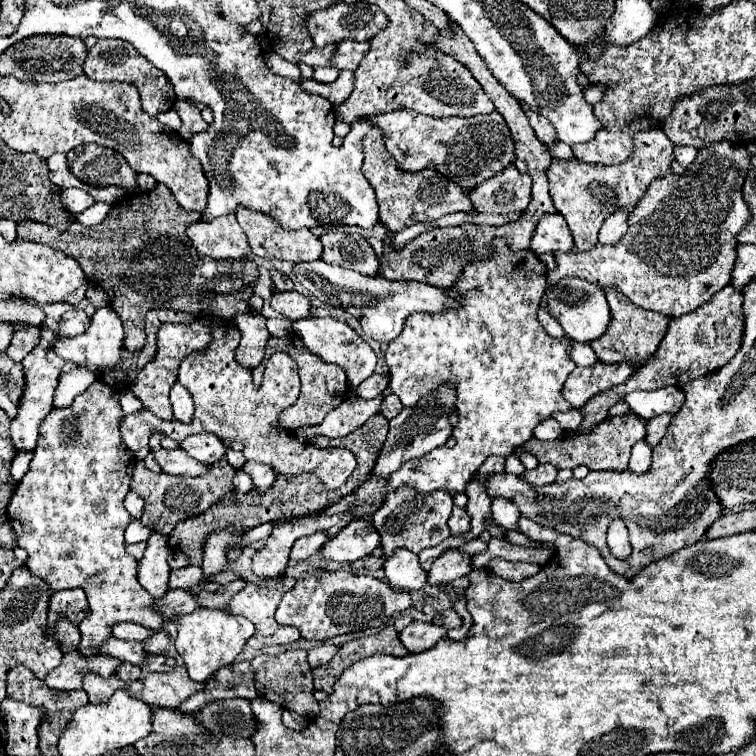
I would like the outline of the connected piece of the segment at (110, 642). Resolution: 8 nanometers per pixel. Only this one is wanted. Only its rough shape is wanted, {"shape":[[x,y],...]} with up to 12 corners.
{"shape":[[110,636],[96,654],[144,666],[148,654],[142,642],[124,642]]}

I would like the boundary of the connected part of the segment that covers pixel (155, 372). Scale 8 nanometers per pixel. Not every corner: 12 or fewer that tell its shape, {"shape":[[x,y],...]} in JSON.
{"shape":[[164,324],[156,358],[130,388],[146,410],[172,420],[168,400],[186,354],[206,350],[210,328]]}

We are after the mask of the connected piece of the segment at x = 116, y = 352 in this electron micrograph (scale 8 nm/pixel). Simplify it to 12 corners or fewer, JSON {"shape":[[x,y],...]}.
{"shape":[[98,308],[90,328],[54,344],[58,356],[92,372],[114,368],[122,322]]}

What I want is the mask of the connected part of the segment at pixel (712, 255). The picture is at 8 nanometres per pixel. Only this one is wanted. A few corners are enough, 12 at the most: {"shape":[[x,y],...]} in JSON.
{"shape":[[746,148],[656,178],[618,244],[556,252],[678,318],[730,284]]}

